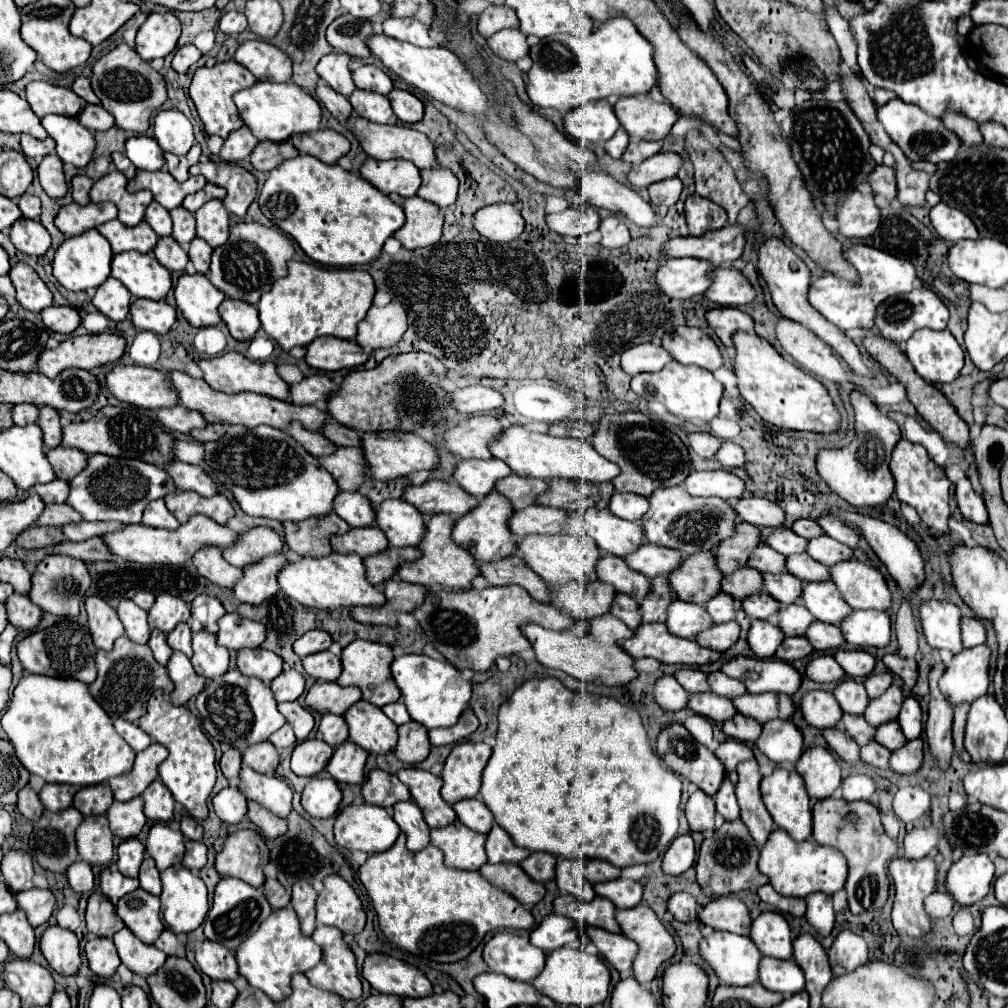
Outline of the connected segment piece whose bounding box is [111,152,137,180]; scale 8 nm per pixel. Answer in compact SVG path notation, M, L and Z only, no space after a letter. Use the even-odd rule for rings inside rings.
M113 152L113 154L111 154L111 158L113 158L115 168L117 168L119 172L123 172L129 180L135 176L135 170L137 170L137 168L133 168L131 160L129 160L125 154L121 154L121 152Z

